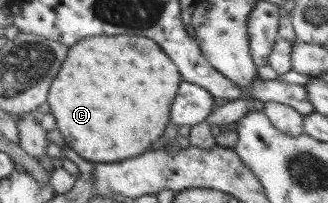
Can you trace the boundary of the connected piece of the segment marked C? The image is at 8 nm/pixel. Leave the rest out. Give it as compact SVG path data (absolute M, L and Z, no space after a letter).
M95 35L91 38L83 38L76 41L68 49L67 59L62 63L59 73L51 82L51 89L48 91L49 99L46 99L51 105L51 115L57 119L57 127L63 134L63 139L69 149L77 152L83 159L90 162L111 163L129 159L139 155L144 150L149 150L153 145L159 144L163 131L170 123L169 109L171 103L177 95L179 85L182 83L182 76L179 75L177 66L171 61L171 58L153 41L145 36L139 35Z

